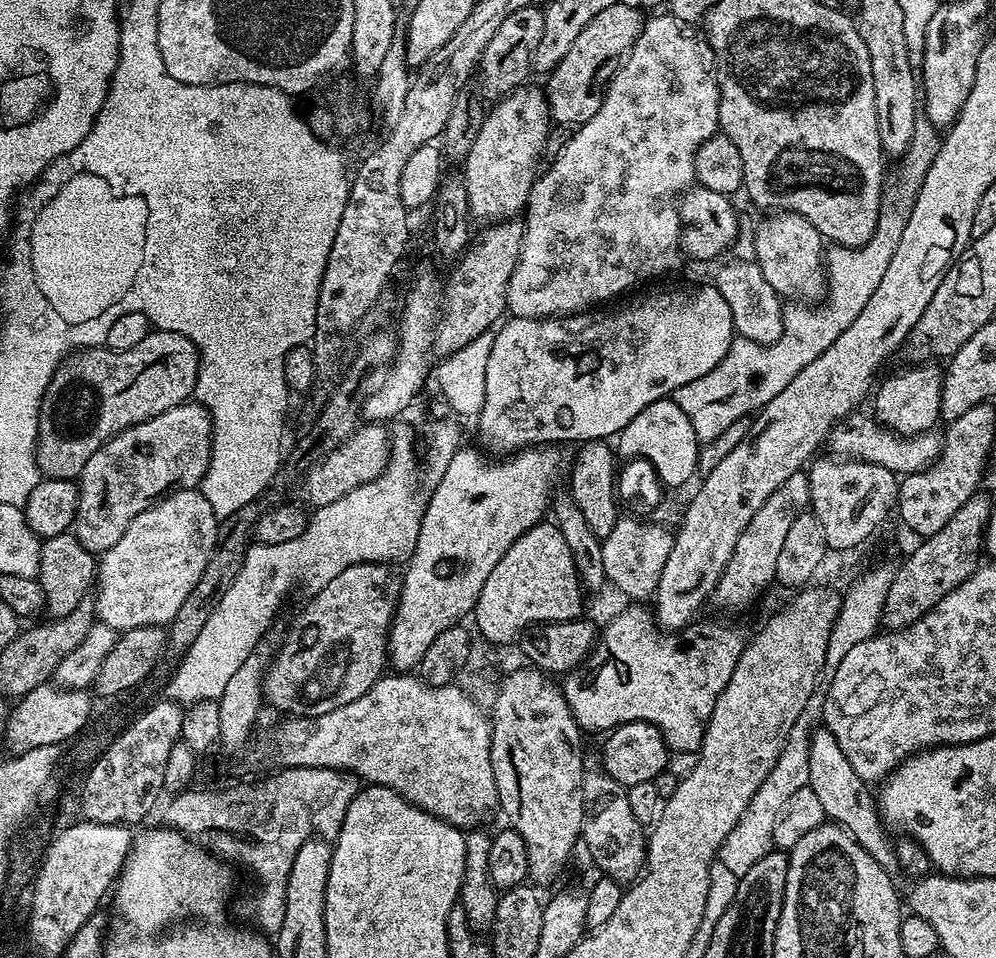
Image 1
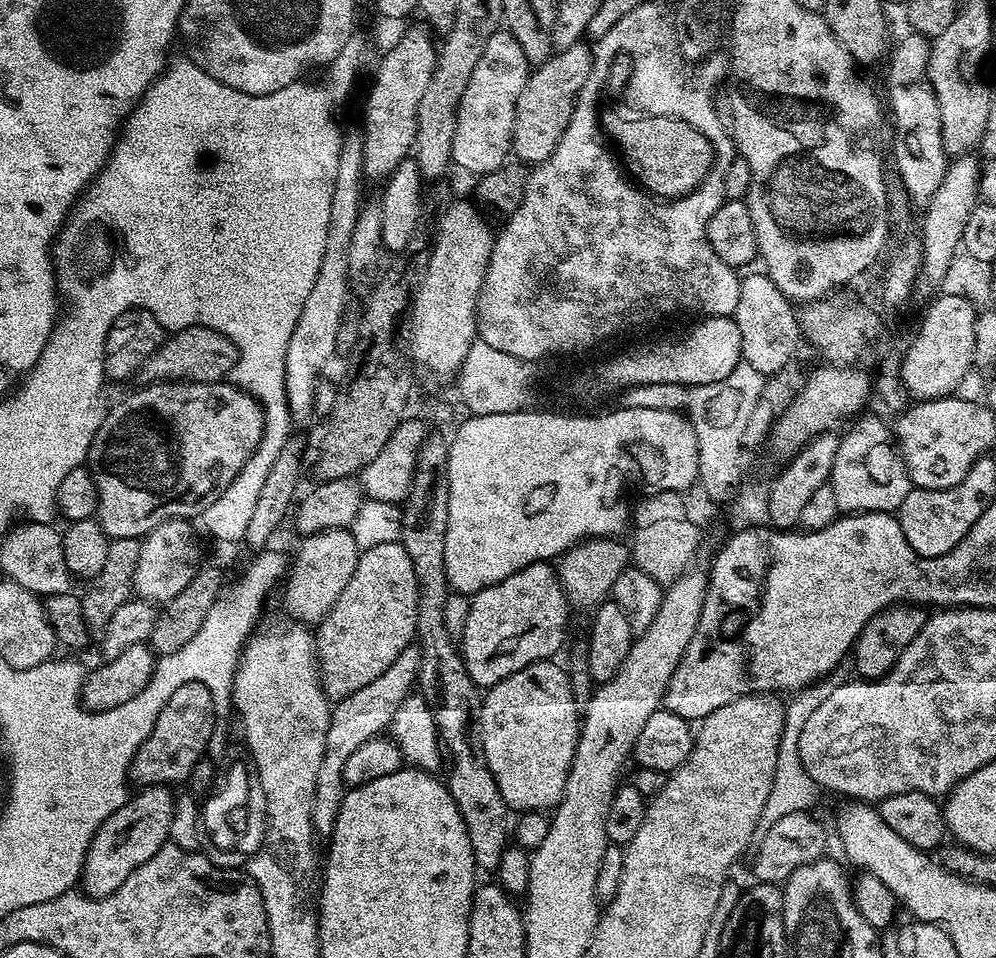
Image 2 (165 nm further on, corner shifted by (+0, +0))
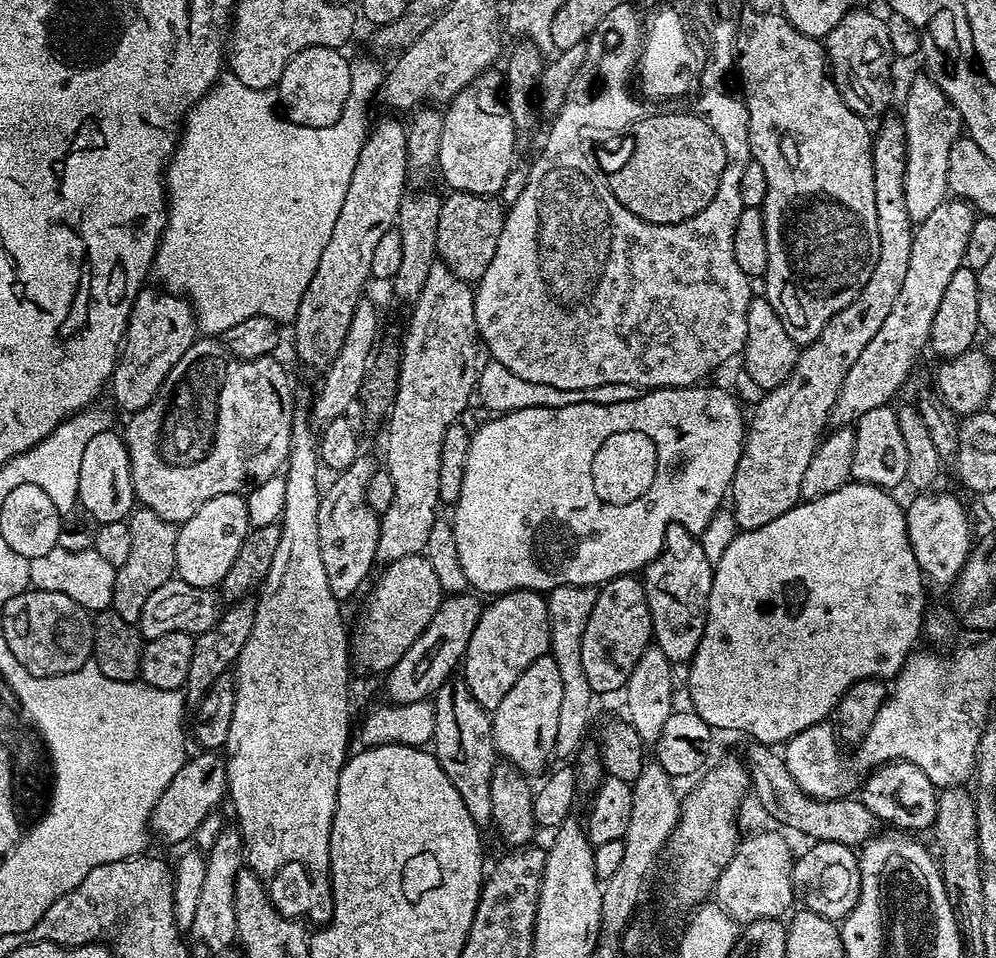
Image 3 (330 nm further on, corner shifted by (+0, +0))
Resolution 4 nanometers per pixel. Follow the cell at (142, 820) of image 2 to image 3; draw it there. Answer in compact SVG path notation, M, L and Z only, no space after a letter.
M200 750L197 756L189 755L185 759L184 765L170 778L170 784L164 788L164 793L160 796L160 801L154 806L150 828L153 833L156 832L168 844L180 844L183 840L191 841L198 829L198 825L211 812L217 811L221 807L220 799L225 799L228 791L228 765L225 757L216 750Z

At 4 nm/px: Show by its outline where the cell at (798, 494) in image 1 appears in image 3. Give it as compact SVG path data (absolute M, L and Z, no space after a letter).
M945 198L927 218L915 225L910 246L910 267L906 270L902 290L898 290L894 310L886 314L886 322L882 322L878 334L866 342L854 366L850 366L832 407L830 420L833 425L855 425L866 410L893 403L896 391L907 382L916 364L916 355L929 347L930 326L934 322L934 314L938 314L938 305L942 303L942 290L946 290L954 270L964 264L966 238L976 217L977 213L967 200Z

